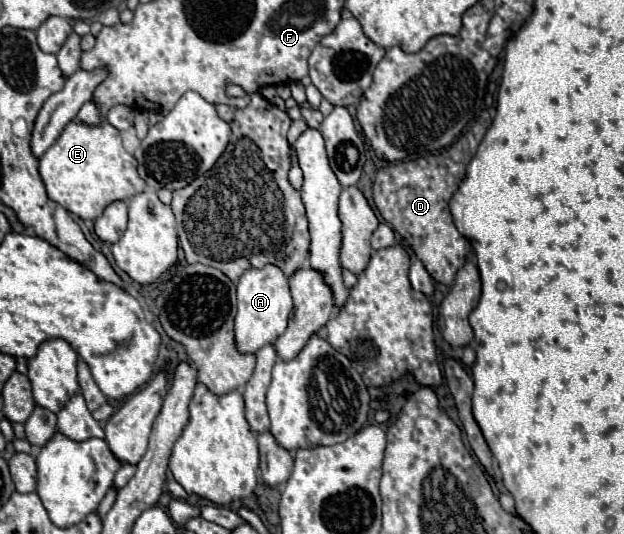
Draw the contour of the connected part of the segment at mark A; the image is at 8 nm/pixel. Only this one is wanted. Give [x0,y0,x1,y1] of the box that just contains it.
[234,264,292,352]

